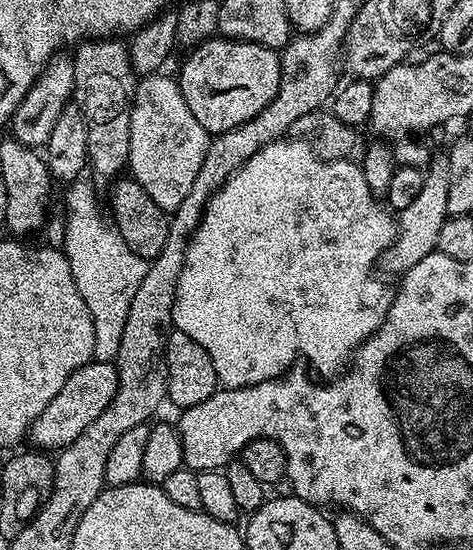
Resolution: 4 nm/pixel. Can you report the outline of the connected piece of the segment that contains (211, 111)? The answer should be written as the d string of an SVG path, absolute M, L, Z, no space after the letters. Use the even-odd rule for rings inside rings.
M215 37L189 48L185 55L182 68L176 72L178 88L188 109L192 109L192 117L196 117L211 136L244 125L276 97L282 60L275 48Z

